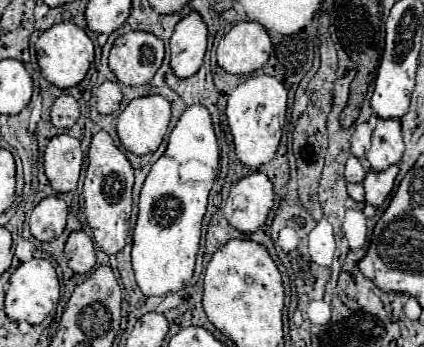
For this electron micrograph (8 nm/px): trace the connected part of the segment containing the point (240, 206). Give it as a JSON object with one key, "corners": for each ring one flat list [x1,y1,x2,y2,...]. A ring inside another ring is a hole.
{"corners":[[264,173,242,177,224,203,224,217,242,233,254,233,266,221,274,205,272,183]]}

